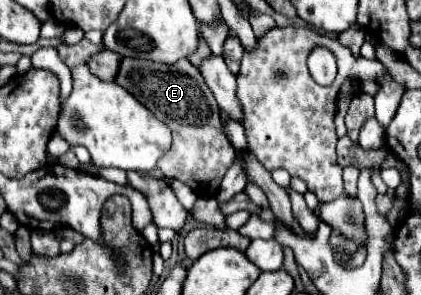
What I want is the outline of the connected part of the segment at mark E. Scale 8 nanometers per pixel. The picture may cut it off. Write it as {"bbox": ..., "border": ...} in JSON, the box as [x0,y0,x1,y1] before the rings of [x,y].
{"bbox":[116,58,232,196],"border":[[[124,58],[116,76],[116,84],[130,90],[158,120],[162,120],[174,136],[172,148],[158,160],[158,170],[166,178],[176,178],[190,186],[198,196],[214,196],[222,176],[232,164],[232,148],[220,128],[218,104],[206,86],[202,74],[188,60],[174,64],[158,64],[152,60]]]}

